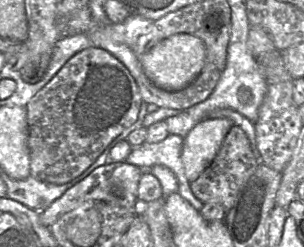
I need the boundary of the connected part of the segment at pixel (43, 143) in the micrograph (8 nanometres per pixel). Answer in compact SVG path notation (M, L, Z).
M95 46L79 51L27 103L30 176L56 185L74 180L117 136L136 122L142 102L135 79L113 54Z

